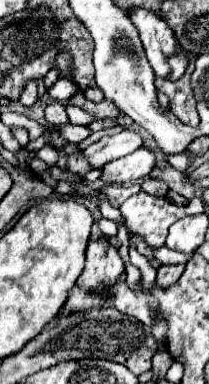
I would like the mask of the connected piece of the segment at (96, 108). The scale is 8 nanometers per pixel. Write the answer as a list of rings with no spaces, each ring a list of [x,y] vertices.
[[[82,91],[76,93],[68,103],[70,103],[70,105],[76,105],[76,107],[80,107],[80,109],[84,109],[84,111],[88,111],[90,115],[94,115],[94,117],[98,117],[98,119],[116,119],[116,117],[120,115],[120,111],[118,111],[118,107],[116,107],[114,103],[110,103],[110,101],[106,101],[106,99],[104,99],[102,103],[92,103],[92,101],[84,99]]]

